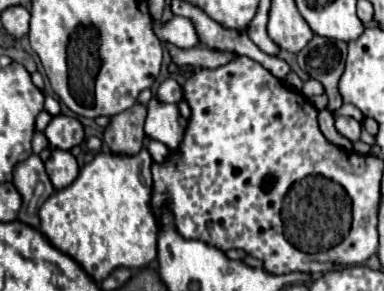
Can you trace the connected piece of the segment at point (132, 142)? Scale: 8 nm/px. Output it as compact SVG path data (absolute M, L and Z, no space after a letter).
M134 104L132 108L110 118L110 124L104 130L104 142L112 152L120 154L138 154L144 146L144 120L146 106Z

